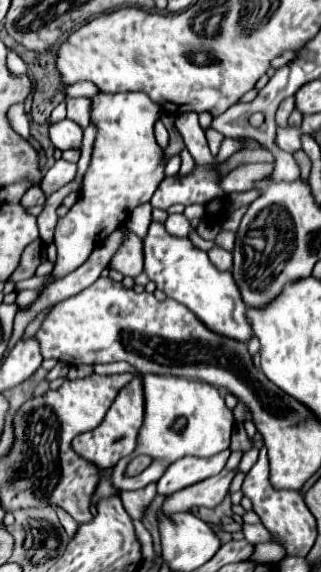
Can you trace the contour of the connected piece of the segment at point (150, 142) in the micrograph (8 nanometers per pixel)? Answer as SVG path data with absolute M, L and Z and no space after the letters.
M97 92L91 98L91 124L97 128L93 144L93 156L87 172L81 180L79 200L69 212L59 218L55 226L57 264L53 268L53 280L65 278L77 270L101 242L101 232L113 232L127 220L133 208L151 200L159 182L165 178L165 154L155 142L153 126L161 118L161 106L151 102L143 92L103 94Z

